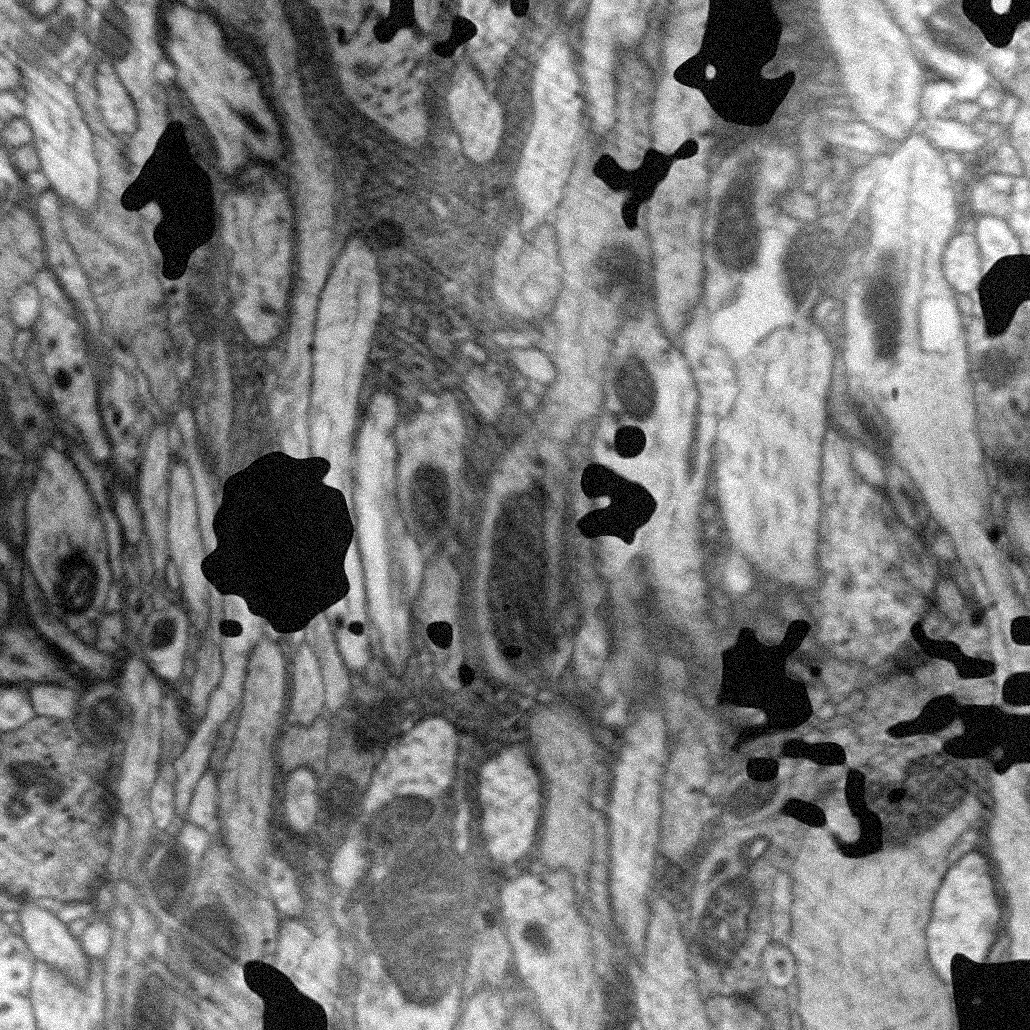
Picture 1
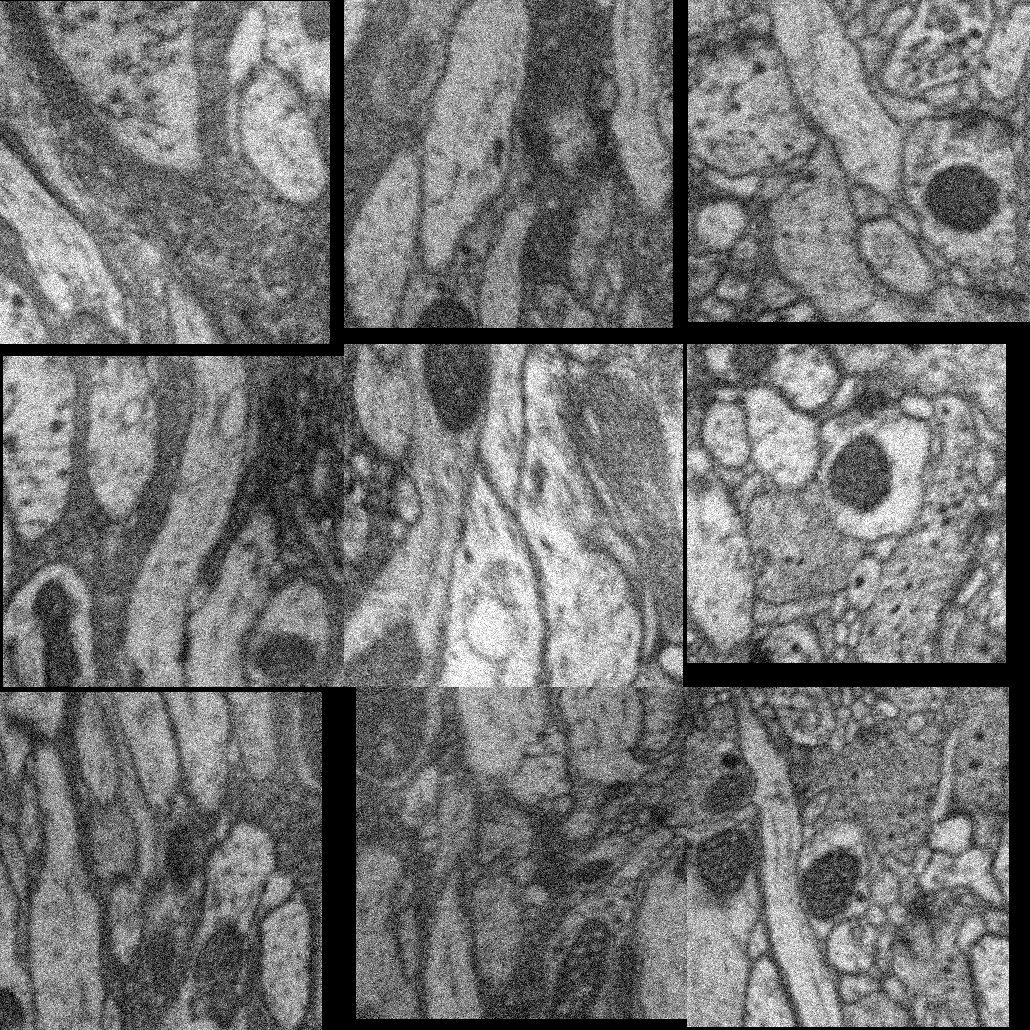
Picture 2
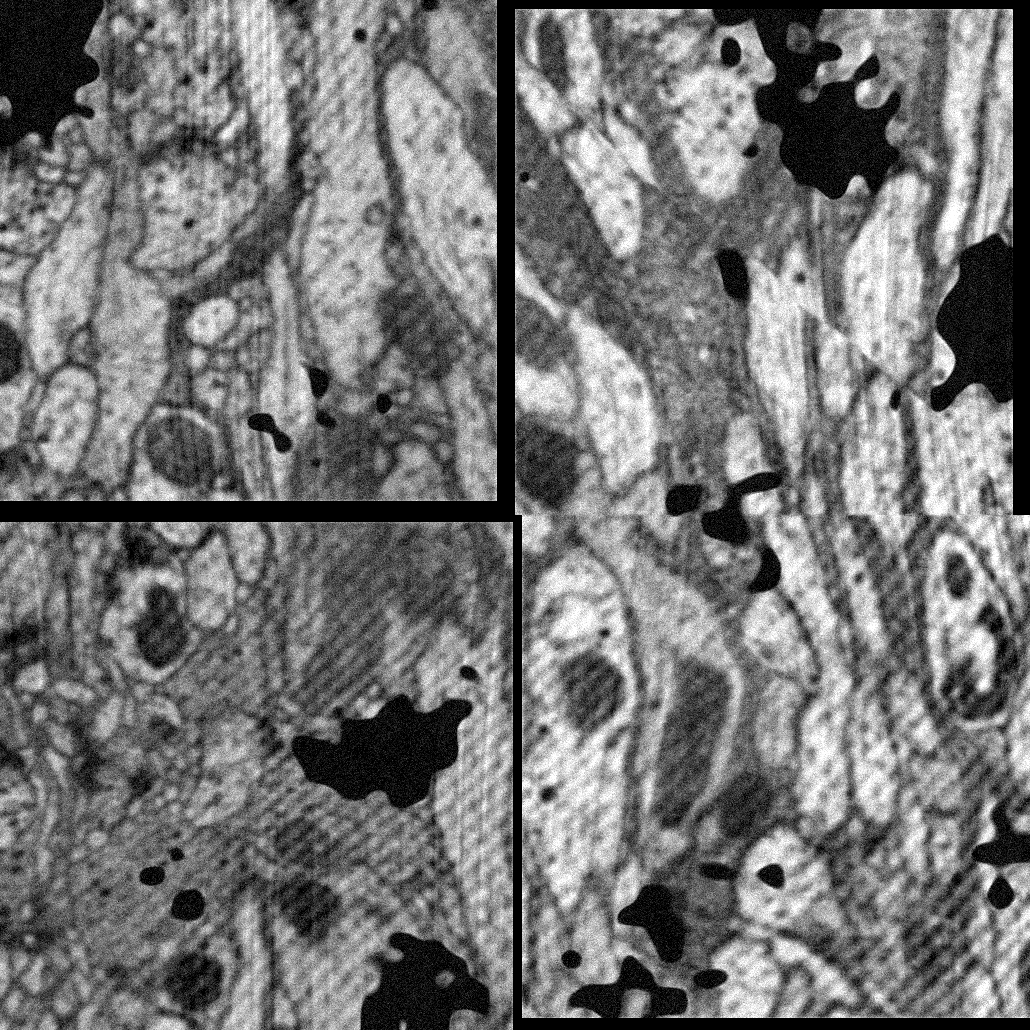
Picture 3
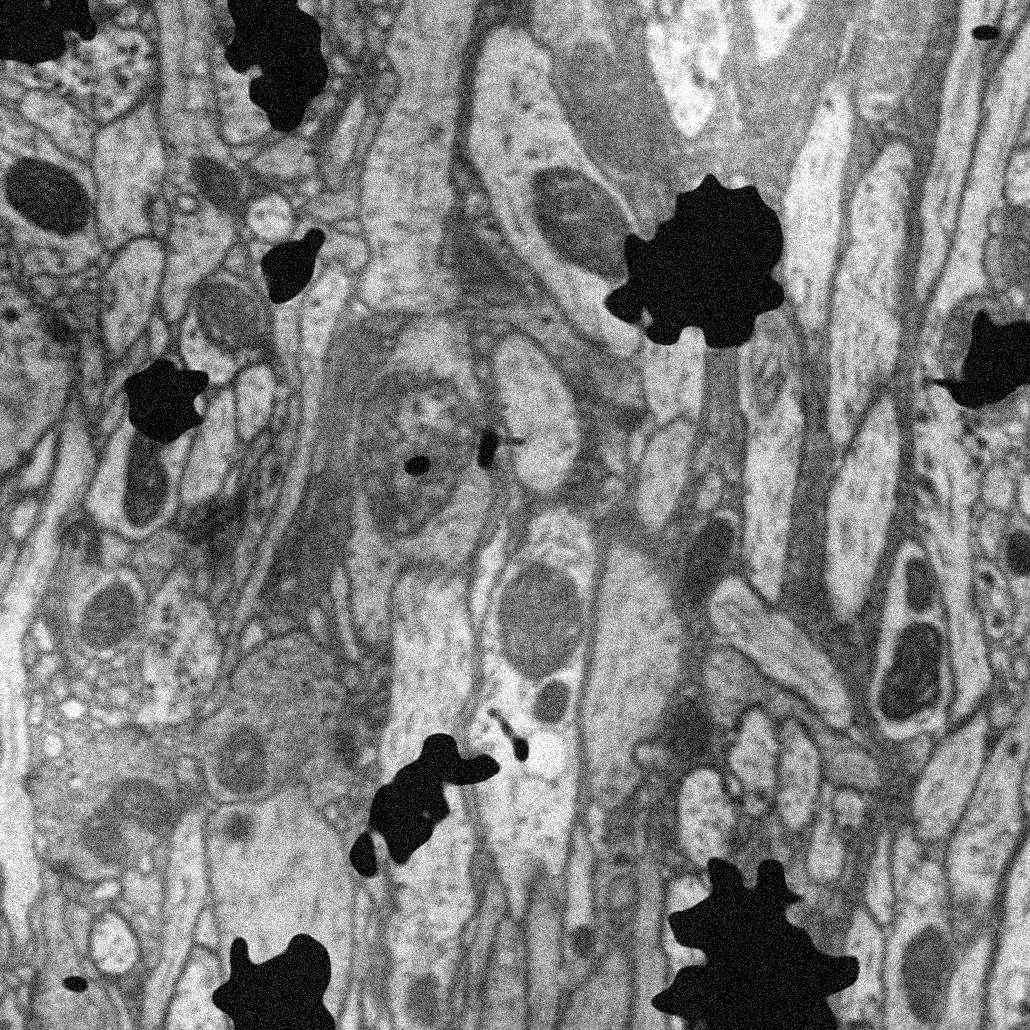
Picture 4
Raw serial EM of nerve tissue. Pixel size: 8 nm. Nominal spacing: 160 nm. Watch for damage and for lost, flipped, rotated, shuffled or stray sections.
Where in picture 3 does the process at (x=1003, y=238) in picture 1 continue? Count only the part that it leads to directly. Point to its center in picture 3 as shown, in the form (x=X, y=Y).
(x=211, y=581)

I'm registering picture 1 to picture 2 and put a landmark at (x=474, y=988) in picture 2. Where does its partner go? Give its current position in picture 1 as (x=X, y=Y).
(x=650, y=894)

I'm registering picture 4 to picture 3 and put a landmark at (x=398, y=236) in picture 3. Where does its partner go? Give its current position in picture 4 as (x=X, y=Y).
(x=456, y=154)

